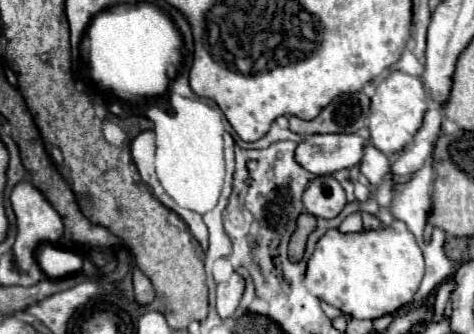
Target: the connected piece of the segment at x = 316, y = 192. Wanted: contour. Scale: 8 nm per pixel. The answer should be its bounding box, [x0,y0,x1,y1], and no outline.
[303,176,345,218]

